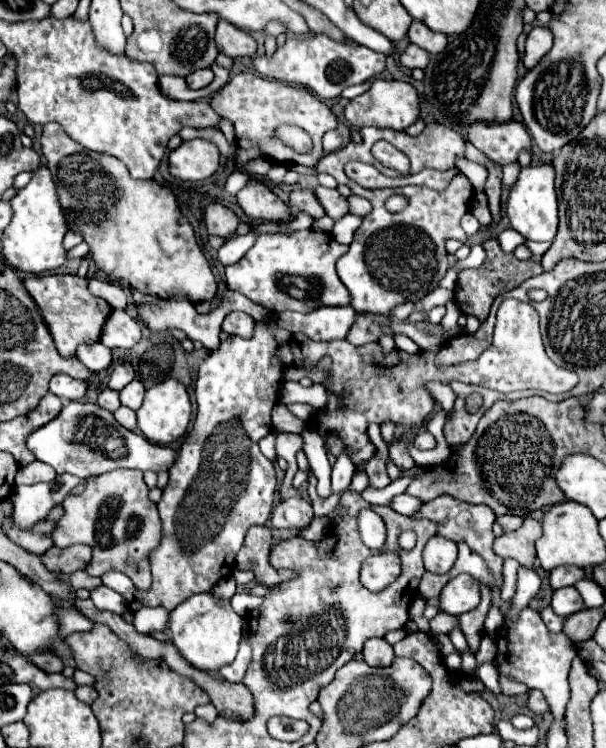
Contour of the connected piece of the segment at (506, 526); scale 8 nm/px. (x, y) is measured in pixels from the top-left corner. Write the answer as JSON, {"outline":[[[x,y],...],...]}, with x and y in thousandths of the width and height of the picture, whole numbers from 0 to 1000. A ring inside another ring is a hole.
{"outline":[[[835,687],[835,690],[822,690],[818,698],[828,703],[832,711],[842,711],[842,709],[855,709],[858,701],[861,701],[861,693],[858,690],[845,690],[845,687]]]}

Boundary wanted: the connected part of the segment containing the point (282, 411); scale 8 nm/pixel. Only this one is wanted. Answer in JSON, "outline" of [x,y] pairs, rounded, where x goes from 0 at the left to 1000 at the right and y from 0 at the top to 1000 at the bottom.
{"outline":[[[459,537],[449,548],[449,570],[459,578],[485,578],[495,580],[502,575],[502,564],[495,559],[488,559],[465,537]]]}

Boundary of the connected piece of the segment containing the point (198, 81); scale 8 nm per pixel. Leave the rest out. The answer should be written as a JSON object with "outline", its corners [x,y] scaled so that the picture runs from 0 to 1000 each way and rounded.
{"outline":[[[337,91],[337,94],[320,94],[317,99],[307,102],[307,110],[317,120],[330,120],[330,118],[340,118],[347,110],[353,107],[353,99],[347,91]]]}

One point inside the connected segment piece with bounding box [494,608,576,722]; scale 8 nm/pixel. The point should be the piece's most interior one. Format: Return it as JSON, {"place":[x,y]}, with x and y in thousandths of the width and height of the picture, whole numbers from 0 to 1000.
{"place":[868,869]}

